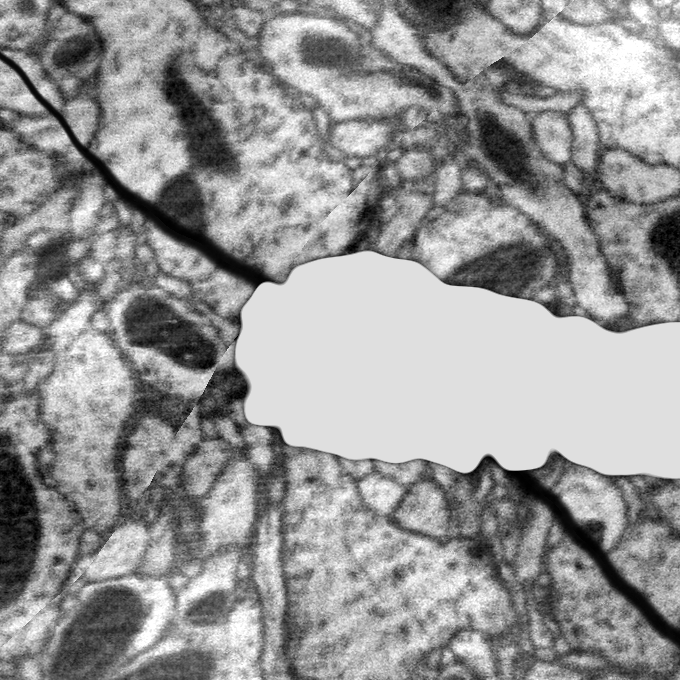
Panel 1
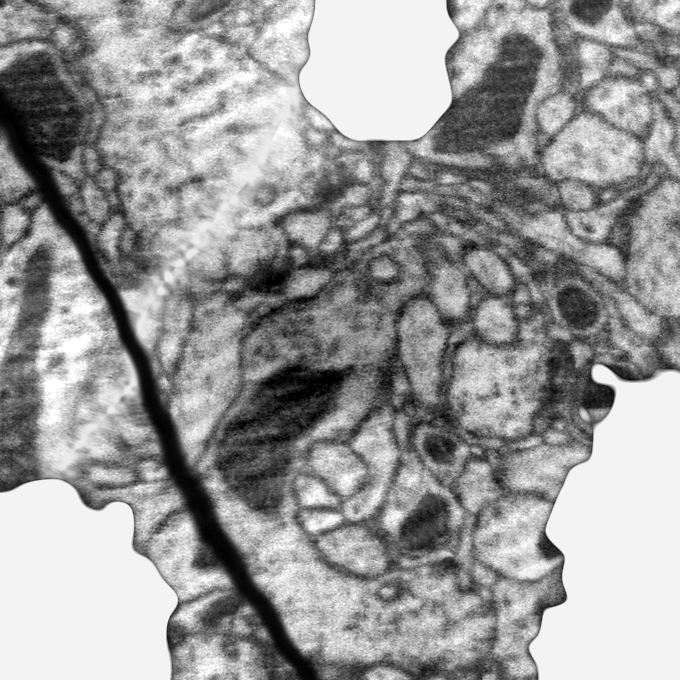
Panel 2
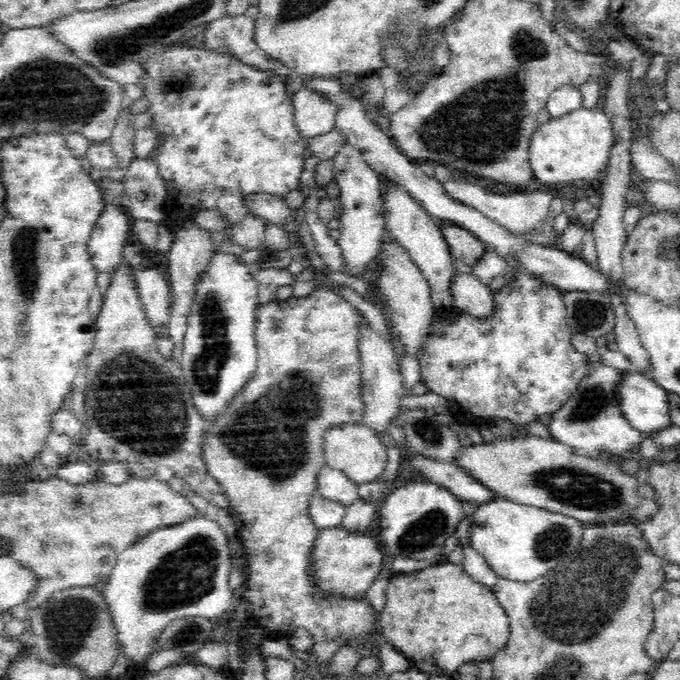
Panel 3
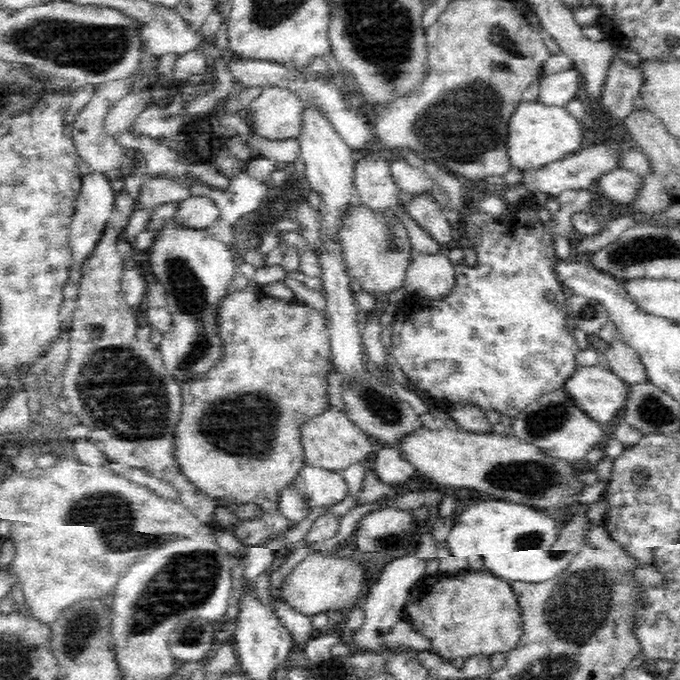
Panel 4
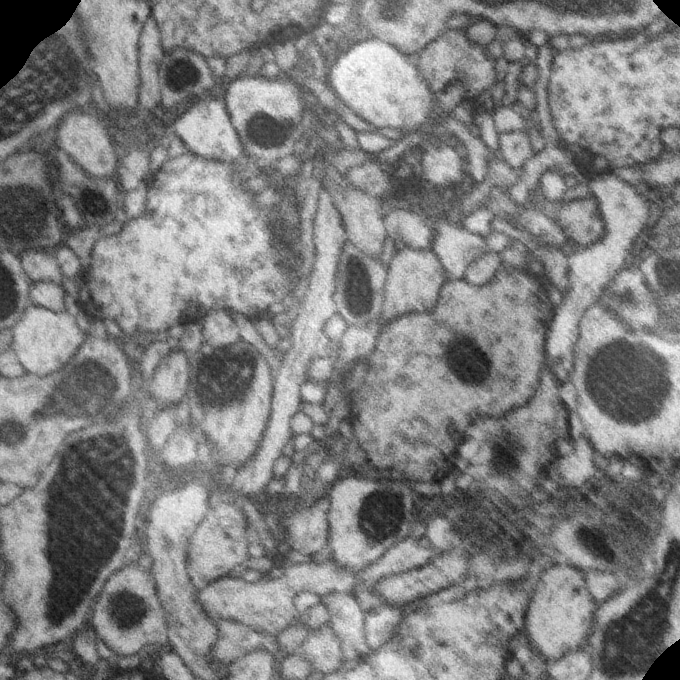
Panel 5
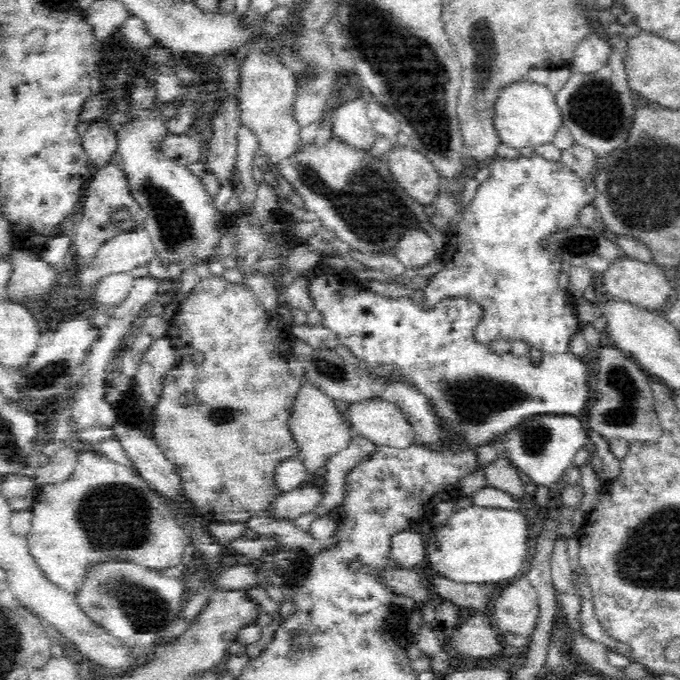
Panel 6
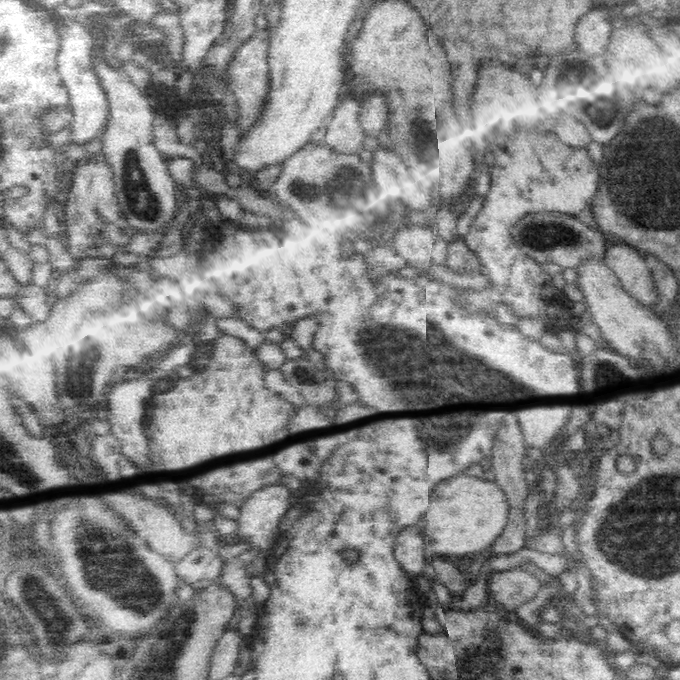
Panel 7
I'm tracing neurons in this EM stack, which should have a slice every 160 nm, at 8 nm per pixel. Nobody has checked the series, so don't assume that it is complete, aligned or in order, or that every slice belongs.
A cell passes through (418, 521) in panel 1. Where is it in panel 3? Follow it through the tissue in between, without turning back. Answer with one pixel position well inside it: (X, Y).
(346, 563)

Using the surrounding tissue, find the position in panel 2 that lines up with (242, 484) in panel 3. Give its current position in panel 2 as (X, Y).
(216, 495)

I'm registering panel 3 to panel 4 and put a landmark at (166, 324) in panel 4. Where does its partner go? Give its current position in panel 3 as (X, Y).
(181, 324)

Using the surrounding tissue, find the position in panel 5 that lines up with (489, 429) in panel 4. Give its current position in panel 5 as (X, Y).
(293, 160)

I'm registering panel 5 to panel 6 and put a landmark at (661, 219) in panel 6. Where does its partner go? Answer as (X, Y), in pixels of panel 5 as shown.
(32, 189)

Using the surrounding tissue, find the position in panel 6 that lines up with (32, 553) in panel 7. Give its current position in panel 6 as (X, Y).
(27, 562)

